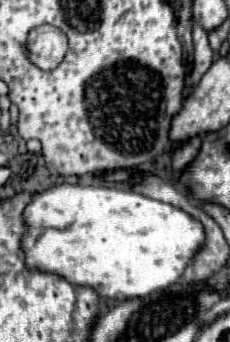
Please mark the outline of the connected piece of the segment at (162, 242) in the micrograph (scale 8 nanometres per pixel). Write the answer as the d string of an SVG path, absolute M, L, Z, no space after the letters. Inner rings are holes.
M54 185L34 195L34 201L24 211L24 221L28 231L22 245L30 269L38 267L46 273L58 273L70 283L90 285L106 299L146 297L154 291L168 289L172 283L180 281L184 269L194 261L206 241L204 225L186 211L116 187Z

